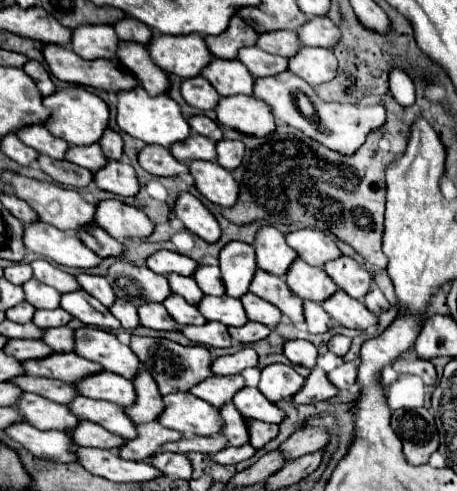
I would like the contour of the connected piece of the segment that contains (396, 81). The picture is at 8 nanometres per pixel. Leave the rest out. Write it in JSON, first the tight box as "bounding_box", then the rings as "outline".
{"bounding_box":[388,67,416,107],"outline":[[[392,67],[390,69],[390,77],[388,77],[388,83],[390,83],[390,93],[392,97],[396,99],[396,103],[400,103],[402,107],[408,107],[408,105],[414,105],[414,95],[416,95],[416,89],[414,89],[414,81],[412,77],[402,69],[402,67]]]}

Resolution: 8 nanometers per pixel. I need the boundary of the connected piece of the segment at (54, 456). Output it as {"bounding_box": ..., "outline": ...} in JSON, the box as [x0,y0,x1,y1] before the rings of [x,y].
{"bounding_box":[4,421,72,463],"outline":[[[22,421],[8,425],[4,433],[40,459],[50,459],[60,463],[72,461],[72,441],[64,431],[40,431]]]}

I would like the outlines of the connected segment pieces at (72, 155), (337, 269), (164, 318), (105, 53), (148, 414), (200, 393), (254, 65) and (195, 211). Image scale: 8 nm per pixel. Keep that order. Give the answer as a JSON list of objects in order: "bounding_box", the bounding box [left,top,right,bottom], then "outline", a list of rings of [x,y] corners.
[{"bounding_box":[64,143,106,171],"outline":[[[92,143],[92,145],[70,145],[64,159],[80,165],[80,167],[86,167],[90,171],[96,171],[96,167],[104,167],[106,163],[106,157],[104,153],[100,151],[100,145],[98,143]]]},{"bounding_box":[324,255,372,299],"outline":[[[342,255],[340,259],[328,261],[324,265],[324,271],[332,277],[332,281],[340,289],[344,289],[348,295],[356,299],[362,299],[372,283],[372,275],[366,269],[362,269],[352,257],[346,257],[346,255]]]},{"bounding_box":[138,303,180,331],"outline":[[[142,303],[142,305],[138,305],[138,317],[140,317],[140,325],[150,327],[150,329],[158,329],[158,331],[180,329],[176,325],[176,321],[168,315],[168,311],[164,309],[162,303]]]},{"bounding_box":[70,25,118,59],"outline":[[[78,25],[72,29],[70,47],[84,59],[114,59],[118,37],[110,25]]]},{"bounding_box":[124,369,160,423],"outline":[[[140,369],[134,379],[134,389],[136,389],[136,401],[134,405],[124,407],[124,413],[134,421],[134,423],[148,423],[154,421],[156,415],[160,415],[160,393],[156,391],[156,383],[148,371]]]},{"bounding_box":[190,375,244,407],"outline":[[[212,375],[190,387],[190,393],[204,399],[212,407],[222,407],[226,401],[232,399],[232,393],[236,393],[240,387],[244,387],[244,379],[240,375]]]},{"bounding_box":[238,47,288,77],"outline":[[[242,47],[238,51],[238,61],[242,61],[256,77],[270,77],[288,69],[288,61],[284,57],[270,55],[258,47]]]},{"bounding_box":[174,191,220,243],"outline":[[[184,191],[178,195],[178,199],[174,203],[174,215],[184,223],[184,227],[190,233],[202,237],[208,243],[218,241],[218,237],[220,237],[218,221],[192,193]]]}]

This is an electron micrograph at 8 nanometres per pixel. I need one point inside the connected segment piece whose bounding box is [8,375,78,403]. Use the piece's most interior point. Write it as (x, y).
(54, 389)

